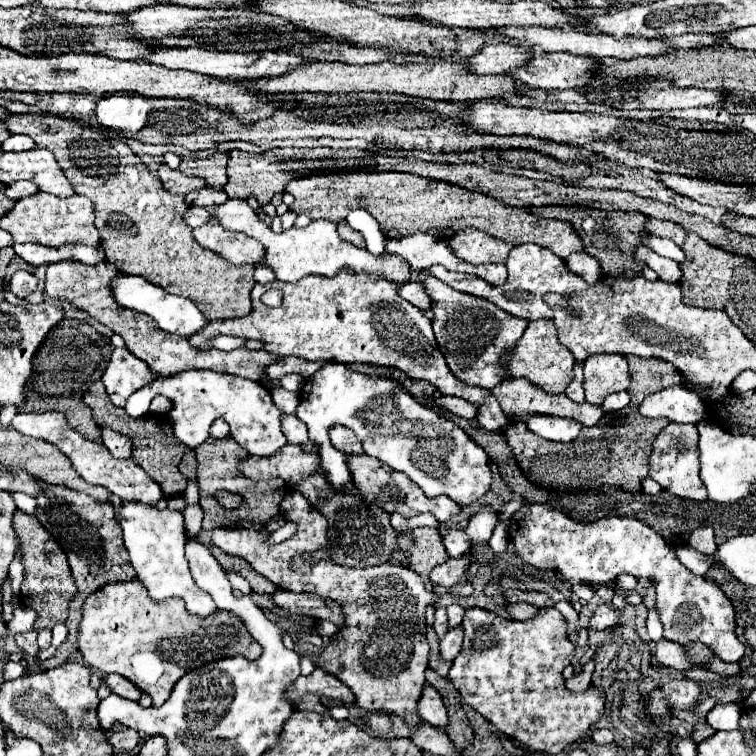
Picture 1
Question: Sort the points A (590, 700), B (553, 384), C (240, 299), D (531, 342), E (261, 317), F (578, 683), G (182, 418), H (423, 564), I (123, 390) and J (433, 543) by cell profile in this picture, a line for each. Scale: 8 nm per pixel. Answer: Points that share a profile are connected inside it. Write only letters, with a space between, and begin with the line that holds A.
A
B D
C
E
F
G
H J
I

